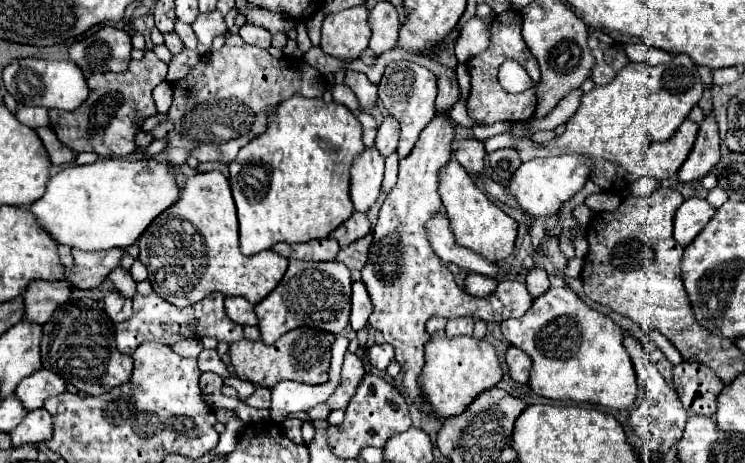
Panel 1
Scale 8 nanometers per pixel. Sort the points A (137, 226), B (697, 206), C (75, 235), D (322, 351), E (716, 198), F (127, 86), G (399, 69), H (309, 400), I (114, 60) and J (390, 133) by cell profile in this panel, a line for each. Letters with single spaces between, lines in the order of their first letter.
A C
B
D
E
F
G
H
I
J

